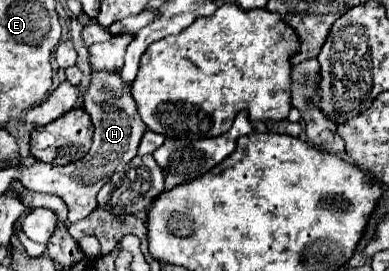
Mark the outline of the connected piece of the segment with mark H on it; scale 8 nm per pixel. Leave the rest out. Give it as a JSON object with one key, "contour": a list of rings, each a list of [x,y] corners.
{"contour":[[[92,72],[90,86],[84,92],[84,110],[90,114],[94,124],[94,142],[90,152],[68,166],[52,166],[36,162],[36,170],[24,170],[24,184],[34,186],[32,192],[56,194],[68,206],[68,222],[84,220],[96,208],[98,190],[110,180],[110,176],[122,170],[138,150],[138,144],[146,132],[140,120],[134,98],[130,96],[130,84],[120,78],[120,72]]]}

